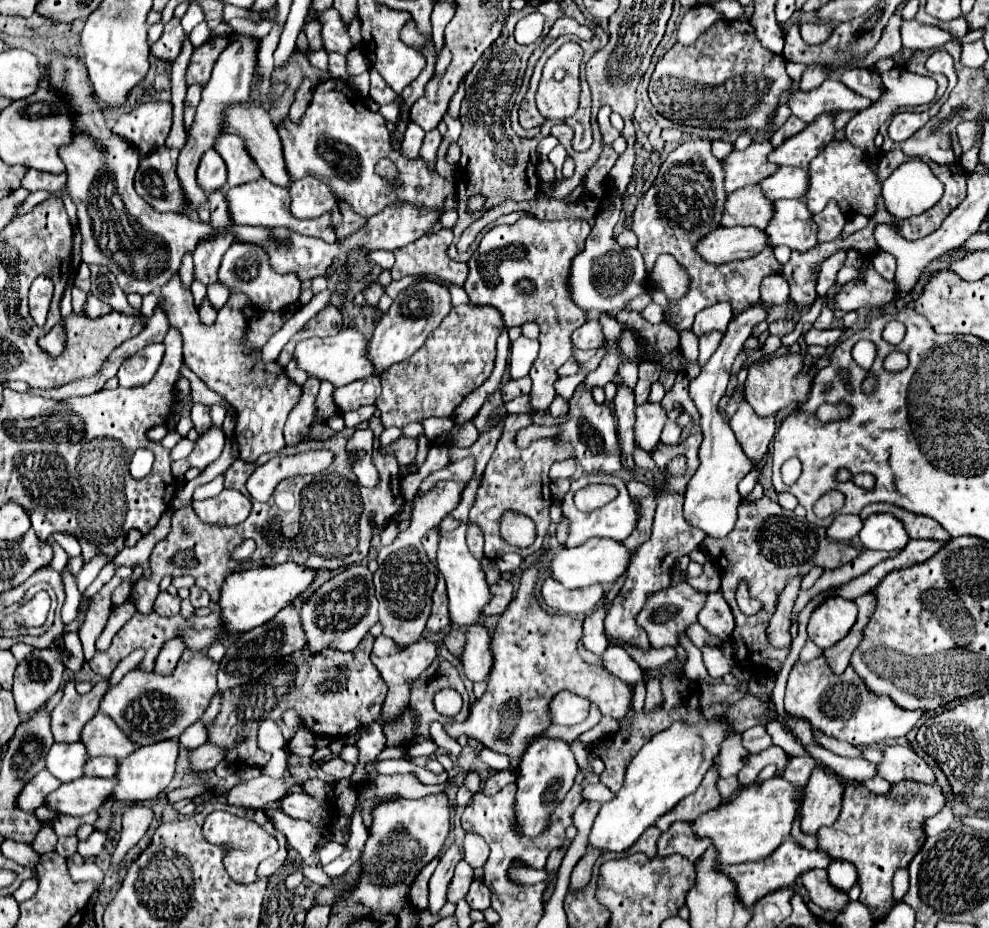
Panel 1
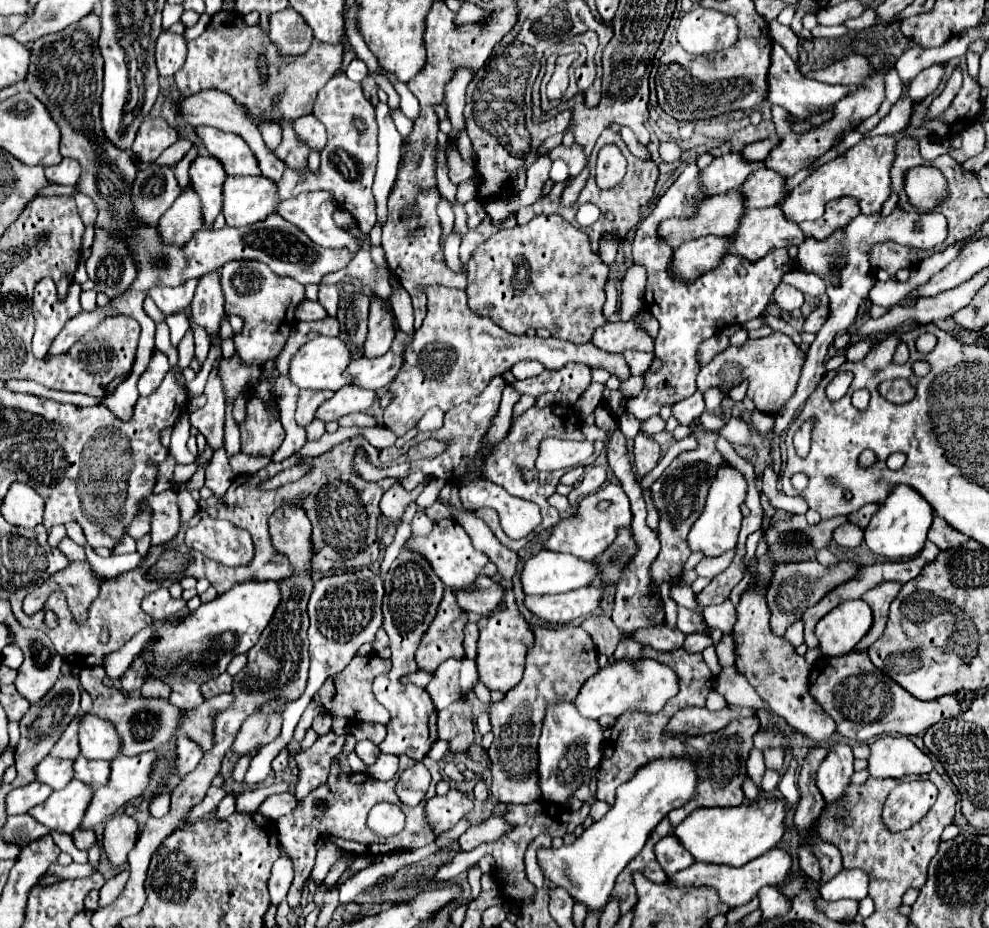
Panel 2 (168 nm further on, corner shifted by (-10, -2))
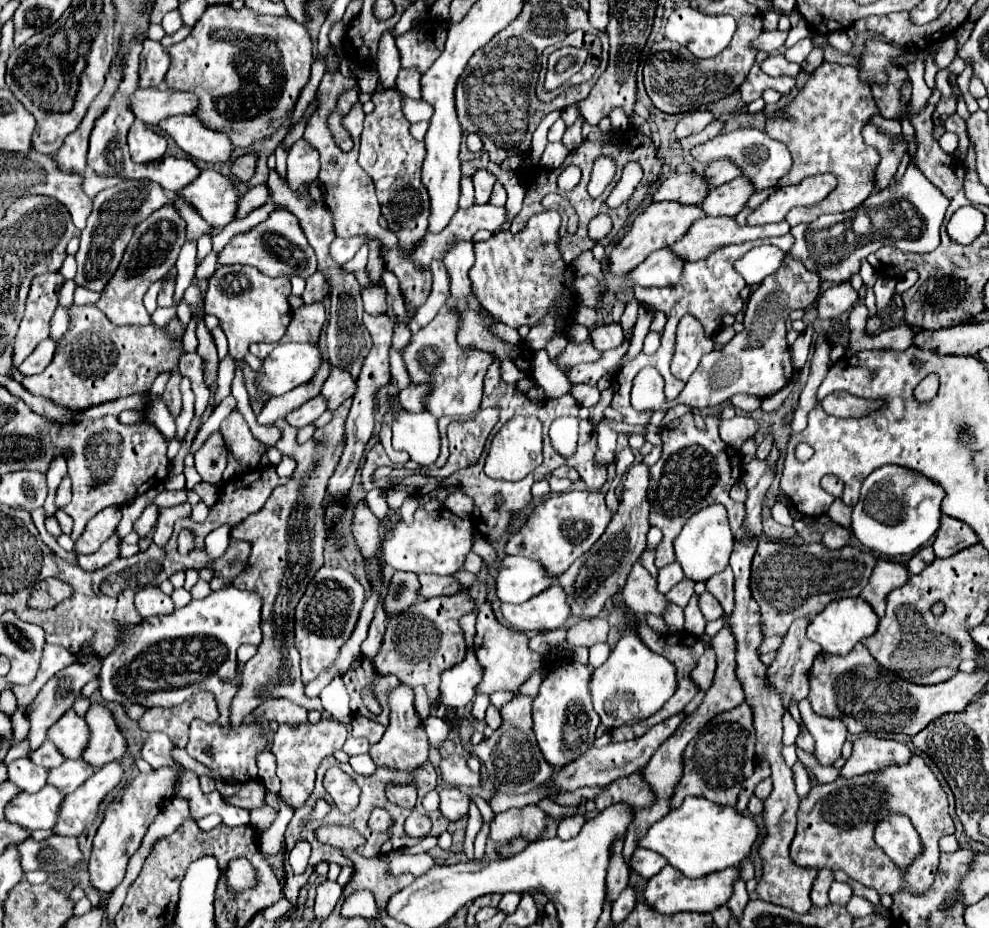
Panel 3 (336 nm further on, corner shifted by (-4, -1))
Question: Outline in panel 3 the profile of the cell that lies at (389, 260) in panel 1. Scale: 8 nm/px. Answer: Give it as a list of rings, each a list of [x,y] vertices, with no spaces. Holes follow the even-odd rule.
[[[204,169],[190,185],[180,189],[178,195],[216,229],[222,229],[234,221],[238,189],[232,177],[224,177],[214,169]]]

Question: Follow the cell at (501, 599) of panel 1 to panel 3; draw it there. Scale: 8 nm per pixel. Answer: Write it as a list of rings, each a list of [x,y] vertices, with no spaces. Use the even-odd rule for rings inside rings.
[[[420,573],[418,581],[420,581],[418,595],[424,597],[424,599],[446,595],[446,593],[456,593],[456,591],[462,589],[462,585],[456,579],[452,579],[452,577],[438,577],[438,575]]]

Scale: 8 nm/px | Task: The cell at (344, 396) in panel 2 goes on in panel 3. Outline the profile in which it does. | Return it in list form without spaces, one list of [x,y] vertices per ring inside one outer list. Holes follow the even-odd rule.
[[[318,395],[318,397],[314,397],[312,401],[306,401],[306,403],[304,403],[304,405],[300,405],[298,409],[290,411],[290,413],[284,417],[284,421],[286,421],[288,425],[292,425],[292,427],[300,429],[300,427],[304,427],[304,425],[312,423],[314,419],[318,419],[324,411],[326,411],[324,399]]]

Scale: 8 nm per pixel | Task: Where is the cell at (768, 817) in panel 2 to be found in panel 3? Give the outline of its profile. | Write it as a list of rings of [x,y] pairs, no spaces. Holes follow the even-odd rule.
[[[686,797],[680,807],[672,809],[646,831],[646,835],[638,841],[638,847],[660,853],[668,859],[668,865],[686,877],[702,877],[738,865],[750,855],[756,837],[758,827],[754,819],[740,815],[732,807],[712,803],[704,797]]]

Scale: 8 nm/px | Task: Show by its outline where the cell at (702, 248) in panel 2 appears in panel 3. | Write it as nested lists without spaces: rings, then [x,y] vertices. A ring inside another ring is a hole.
[[[668,249],[650,253],[638,267],[626,275],[626,285],[634,287],[668,287],[680,281],[684,263],[678,257],[672,257]]]

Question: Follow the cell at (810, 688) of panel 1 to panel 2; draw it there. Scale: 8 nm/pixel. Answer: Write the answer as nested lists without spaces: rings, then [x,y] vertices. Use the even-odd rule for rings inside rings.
[[[850,652],[836,658],[822,656],[810,670],[808,686],[812,698],[836,722],[836,732],[856,742],[868,742],[882,734],[916,736],[928,730],[932,724],[960,712],[960,702],[954,694],[930,702],[916,700],[902,690],[902,686],[876,670],[866,652]]]

